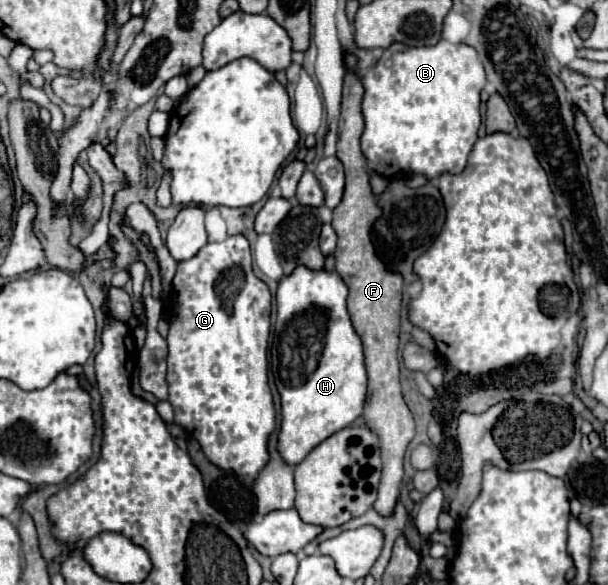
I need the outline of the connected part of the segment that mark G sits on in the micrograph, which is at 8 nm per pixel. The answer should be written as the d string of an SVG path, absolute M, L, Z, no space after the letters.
M233 235L221 243L207 243L195 257L177 265L171 295L167 401L173 407L173 423L181 425L199 441L205 457L213 465L255 477L269 461L267 439L275 429L275 407L267 376L271 293L269 287L253 273L249 241L243 235Z

